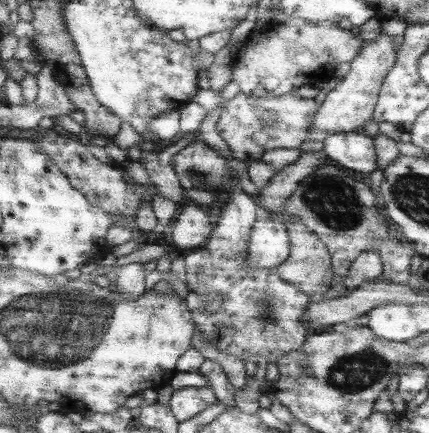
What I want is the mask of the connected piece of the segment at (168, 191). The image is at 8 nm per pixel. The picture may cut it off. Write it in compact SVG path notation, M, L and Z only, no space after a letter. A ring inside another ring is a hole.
M199 129L178 137L177 141L162 149L162 151L155 152L152 149L152 151L142 154L140 157L134 155L136 160L142 163L144 170L150 175L148 184L154 190L156 196L168 199L174 203L178 202L183 196L183 189L174 171L173 156L180 149L192 143L192 141L198 140L198 131Z

